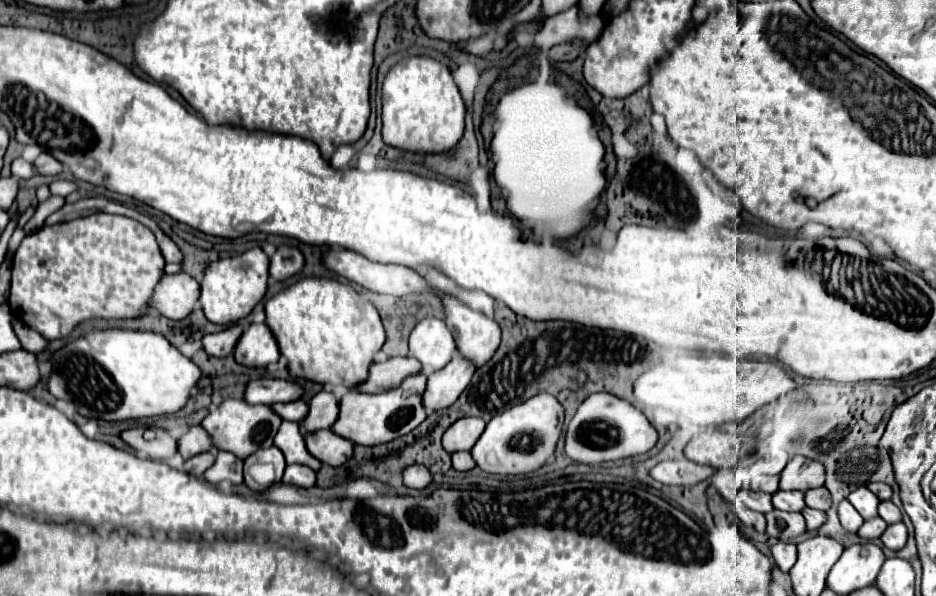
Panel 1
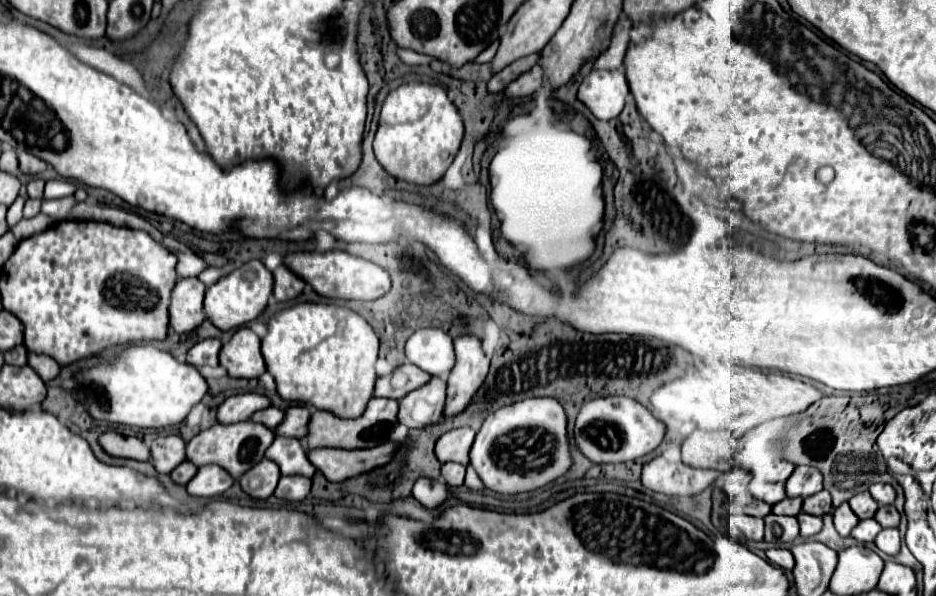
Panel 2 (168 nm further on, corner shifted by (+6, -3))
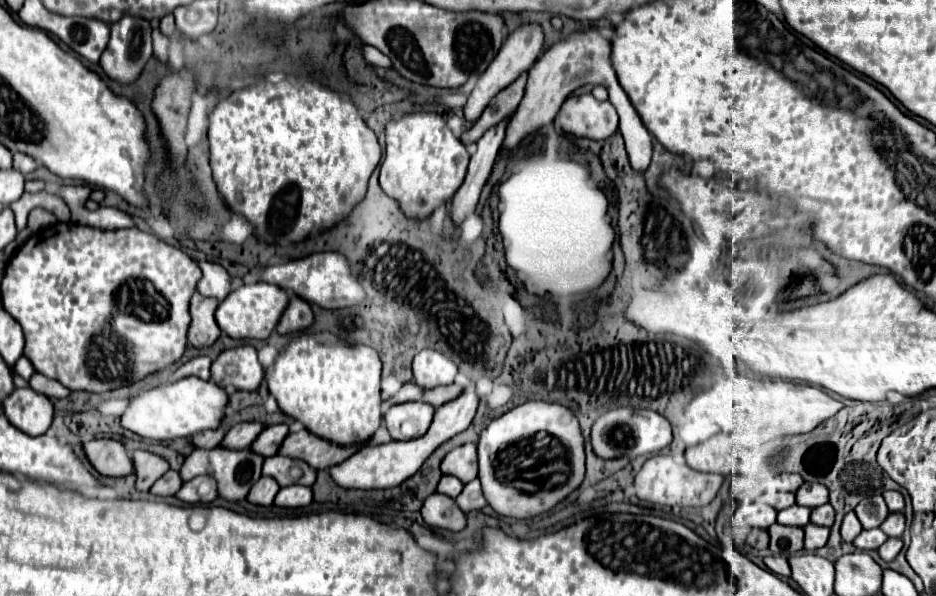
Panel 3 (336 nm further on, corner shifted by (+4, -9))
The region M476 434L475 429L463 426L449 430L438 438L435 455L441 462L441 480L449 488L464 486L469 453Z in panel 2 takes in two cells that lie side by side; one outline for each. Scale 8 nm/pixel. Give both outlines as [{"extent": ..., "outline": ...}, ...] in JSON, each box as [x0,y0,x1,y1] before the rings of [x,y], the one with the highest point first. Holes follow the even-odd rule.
[{"extent":[435,426,477,466],"outline":[[[469,426],[449,430],[438,438],[435,444],[435,455],[438,461],[458,462],[469,466],[469,453],[477,431]]]},{"extent":[441,462,467,488],"outline":[[[458,462],[441,463],[441,480],[449,488],[462,488],[464,486],[466,472],[467,466],[463,466],[463,464],[459,464]]]}]

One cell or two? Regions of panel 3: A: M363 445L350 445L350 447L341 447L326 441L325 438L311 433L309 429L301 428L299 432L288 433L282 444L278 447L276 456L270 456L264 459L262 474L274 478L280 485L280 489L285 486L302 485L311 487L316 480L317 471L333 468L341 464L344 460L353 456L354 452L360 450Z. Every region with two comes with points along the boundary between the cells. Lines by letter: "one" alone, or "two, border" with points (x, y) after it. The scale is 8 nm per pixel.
A: two, border (277, 454), (301, 459), (316, 471)

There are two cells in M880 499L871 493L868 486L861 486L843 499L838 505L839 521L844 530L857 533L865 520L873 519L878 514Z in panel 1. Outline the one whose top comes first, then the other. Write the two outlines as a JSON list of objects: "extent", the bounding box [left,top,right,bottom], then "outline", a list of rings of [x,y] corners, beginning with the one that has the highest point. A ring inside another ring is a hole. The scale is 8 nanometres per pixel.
[{"extent":[847,486,881,520],"outline":[[[861,486],[855,489],[848,495],[847,501],[855,507],[865,520],[873,519],[878,514],[878,506],[881,503],[880,499],[871,493],[868,486]]]},{"extent":[837,499,865,534],"outline":[[[843,499],[841,503],[839,503],[837,510],[837,514],[840,517],[840,524],[844,527],[844,530],[852,534],[857,533],[865,521],[865,519],[860,516],[859,511],[855,509],[847,499]]]}]

